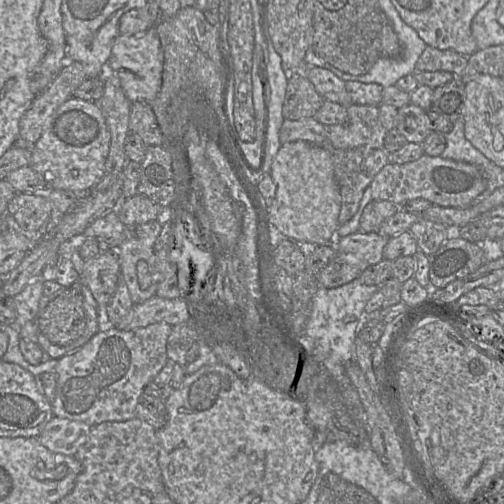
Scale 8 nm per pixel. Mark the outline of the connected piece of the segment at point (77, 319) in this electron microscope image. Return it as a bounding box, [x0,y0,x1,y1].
[38,288,85,346]

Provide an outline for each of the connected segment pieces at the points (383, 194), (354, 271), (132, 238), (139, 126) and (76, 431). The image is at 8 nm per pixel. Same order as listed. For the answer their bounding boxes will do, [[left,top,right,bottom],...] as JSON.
[[369,154,485,208],[317,253,361,288],[116,219,162,304],[129,102,165,146],[38,416,91,456]]

